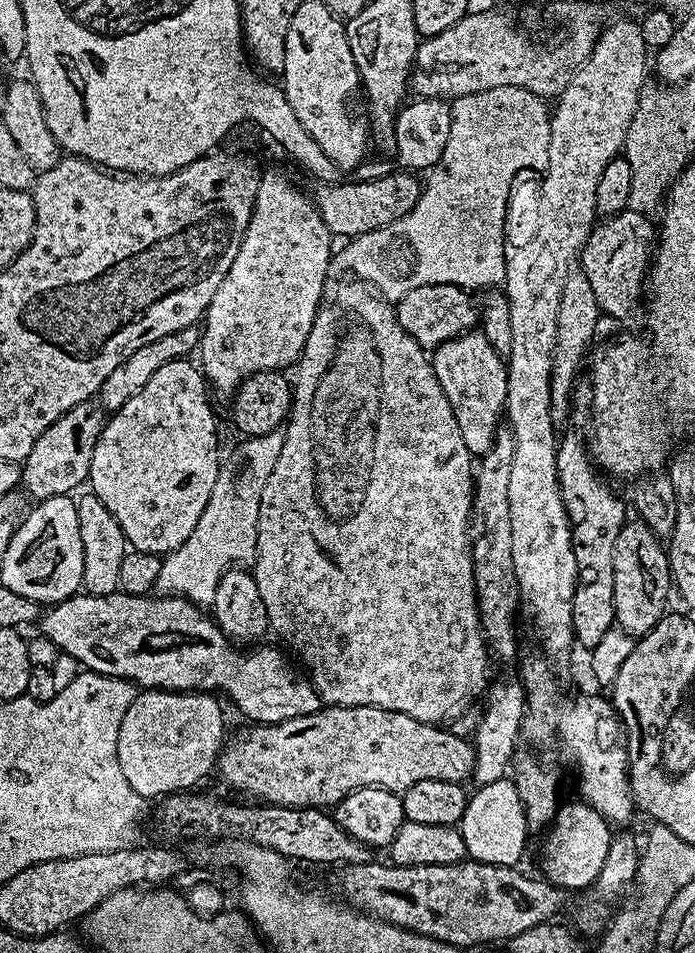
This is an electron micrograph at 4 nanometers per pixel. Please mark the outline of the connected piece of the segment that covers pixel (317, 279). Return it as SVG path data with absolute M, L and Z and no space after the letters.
M265 171L260 178L252 217L246 226L246 234L238 246L238 254L234 254L234 262L230 262L230 270L226 274L226 278L222 278L222 286L218 286L214 298L208 303L208 311L205 312L202 317L202 325L204 324L204 328L202 327L202 331L200 332L200 342L198 345L198 357L200 356L201 360L199 360L199 363L202 365L202 371L207 383L211 385L215 391L217 388L220 392L233 393L236 389L239 389L240 383L243 382L247 376L253 376L256 372L284 370L287 369L287 364L295 365L297 361L299 361L300 354L304 351L304 343L310 334L312 323L316 317L316 309L320 307L326 295L324 283L328 280L328 263L332 260L332 243L334 243L334 237L332 233L328 231L328 227L322 222L320 212L316 209L315 203L313 203L309 197L307 200L282 173Z

